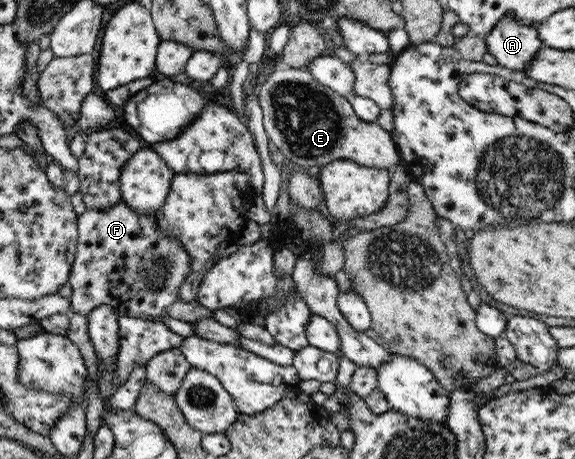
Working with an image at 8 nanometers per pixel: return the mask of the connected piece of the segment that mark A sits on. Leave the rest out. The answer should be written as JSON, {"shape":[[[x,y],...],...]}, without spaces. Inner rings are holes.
{"shape":[[[504,18],[483,37],[486,52],[497,64],[512,71],[524,71],[542,47],[536,26],[526,26],[512,18]]]}

